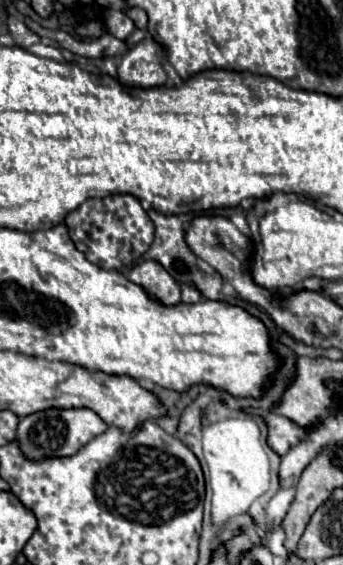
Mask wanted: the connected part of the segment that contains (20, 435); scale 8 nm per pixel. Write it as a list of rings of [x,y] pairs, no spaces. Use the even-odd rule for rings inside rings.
[[[51,408],[51,410],[43,410],[21,418],[17,428],[17,442],[27,460],[39,462],[47,458],[73,456],[79,448],[83,448],[87,442],[91,442],[97,434],[105,430],[107,430],[107,424],[89,408],[71,408],[71,410]]]

